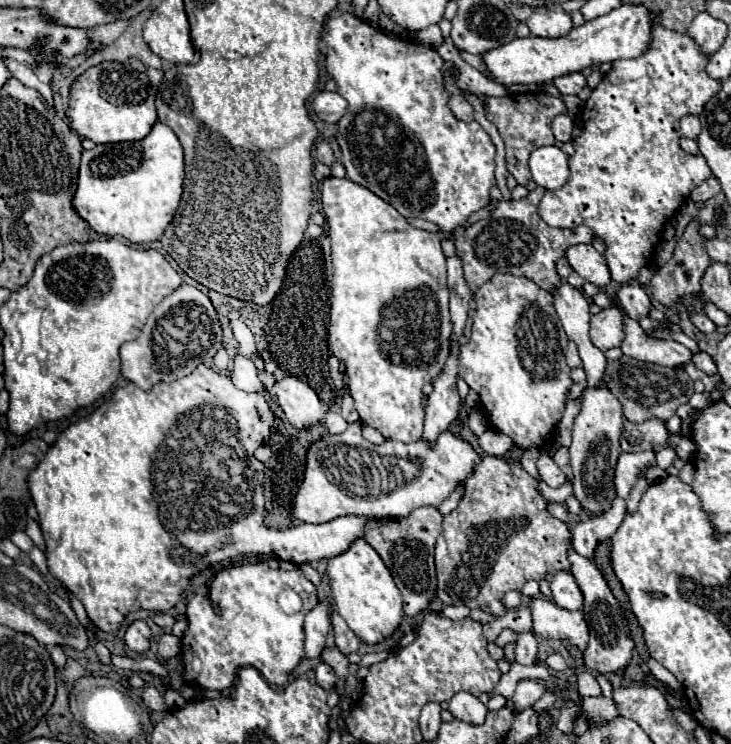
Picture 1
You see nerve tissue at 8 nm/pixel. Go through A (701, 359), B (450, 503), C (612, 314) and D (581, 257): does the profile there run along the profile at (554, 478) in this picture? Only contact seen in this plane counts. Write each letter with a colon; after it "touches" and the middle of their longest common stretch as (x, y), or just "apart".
A: apart
B: apart
C: apart
D: apart

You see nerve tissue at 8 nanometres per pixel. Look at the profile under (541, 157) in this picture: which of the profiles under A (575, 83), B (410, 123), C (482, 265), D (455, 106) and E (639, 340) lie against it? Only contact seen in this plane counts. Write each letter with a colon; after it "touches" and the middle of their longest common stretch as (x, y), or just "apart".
A: apart
B: apart
C: touches (542, 187)
D: apart
E: apart

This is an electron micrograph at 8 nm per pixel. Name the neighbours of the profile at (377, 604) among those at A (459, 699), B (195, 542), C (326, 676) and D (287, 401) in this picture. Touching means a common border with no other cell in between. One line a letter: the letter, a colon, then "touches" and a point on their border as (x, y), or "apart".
A: apart
B: touches (347, 550)
C: apart
D: apart

